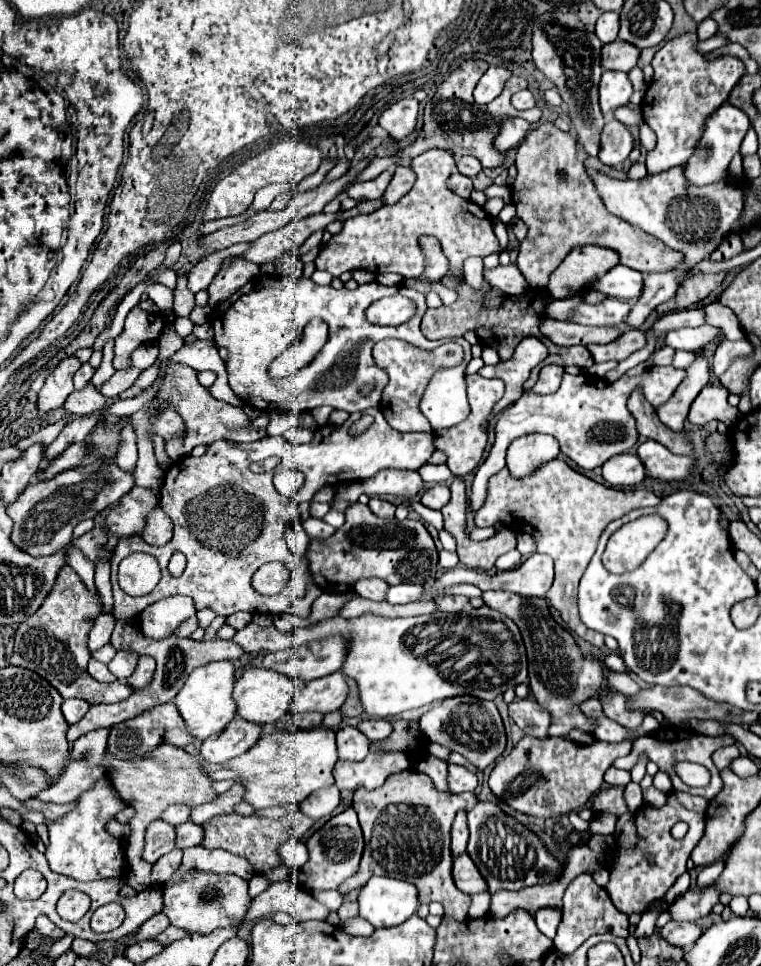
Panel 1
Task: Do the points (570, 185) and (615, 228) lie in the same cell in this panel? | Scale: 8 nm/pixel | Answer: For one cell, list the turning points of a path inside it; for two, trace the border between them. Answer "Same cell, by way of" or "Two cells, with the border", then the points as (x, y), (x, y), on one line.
Same cell, by way of (591, 209)

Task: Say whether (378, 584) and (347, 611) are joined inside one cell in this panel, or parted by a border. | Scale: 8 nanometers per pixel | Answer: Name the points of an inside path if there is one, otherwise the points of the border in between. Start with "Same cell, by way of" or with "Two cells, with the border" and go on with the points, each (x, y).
Two cells, with the border (359, 596), (377, 603)

